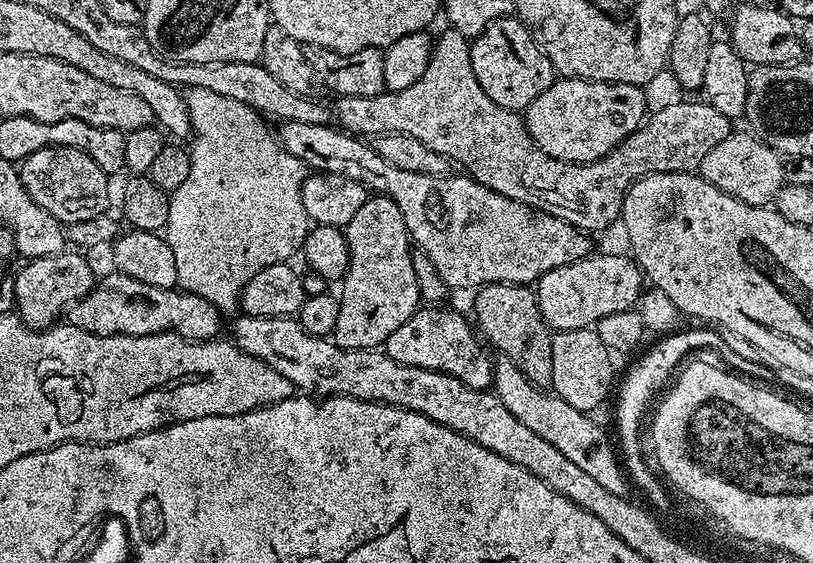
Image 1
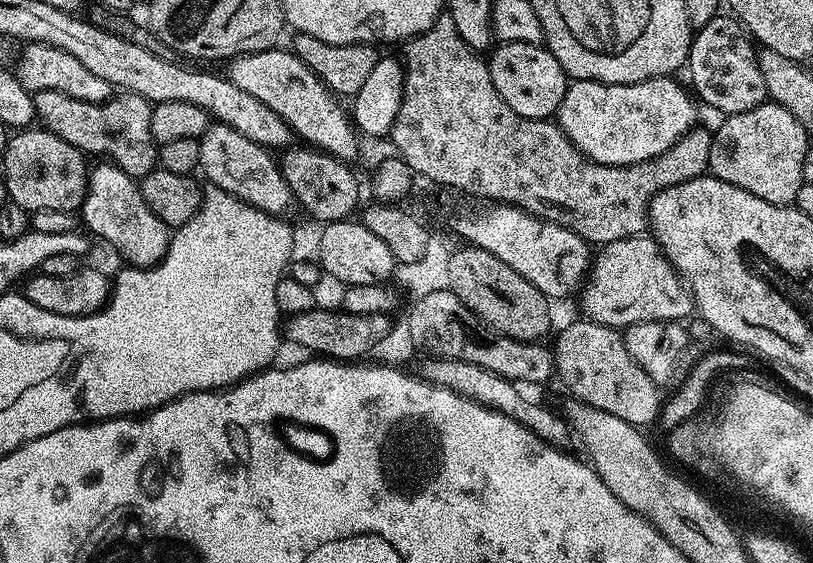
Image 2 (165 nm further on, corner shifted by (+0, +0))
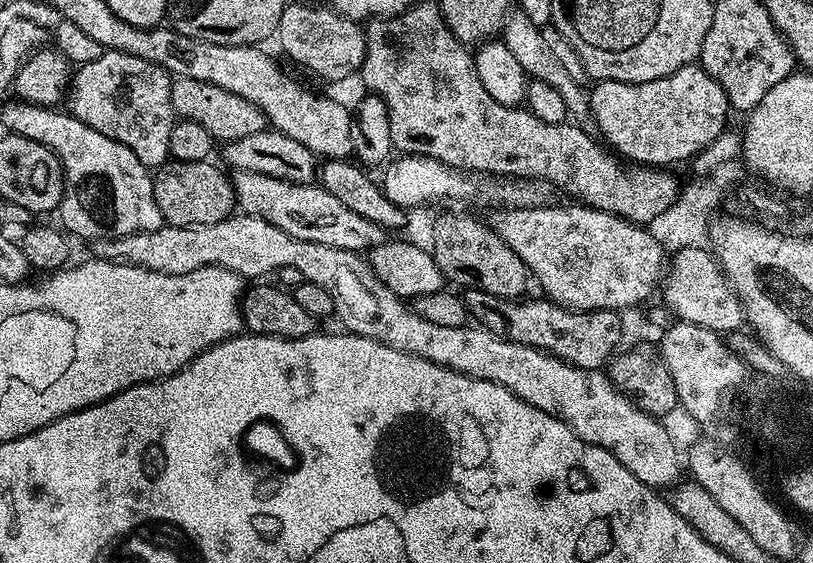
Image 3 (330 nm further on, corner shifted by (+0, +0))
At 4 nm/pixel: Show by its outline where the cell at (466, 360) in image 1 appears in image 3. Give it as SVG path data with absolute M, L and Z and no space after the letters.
M481 288L467 289L462 299L468 307L469 317L479 327L488 328L503 340L513 340L522 346L532 346L548 352L552 356L557 356L559 360L565 360L566 363L579 368L603 369L621 347L619 346L621 317L610 310L573 312L571 308L562 308L547 298L507 300Z

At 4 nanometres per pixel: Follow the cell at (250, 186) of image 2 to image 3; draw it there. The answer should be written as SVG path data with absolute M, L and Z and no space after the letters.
M236 172L232 176L239 211L246 216L262 218L278 230L286 230L290 238L306 242L318 242L322 246L345 248L351 252L367 253L374 246L384 243L386 230L362 214L354 214L347 206L342 206L334 194L326 189L310 184L291 184L288 180L274 178L270 174L257 172Z

